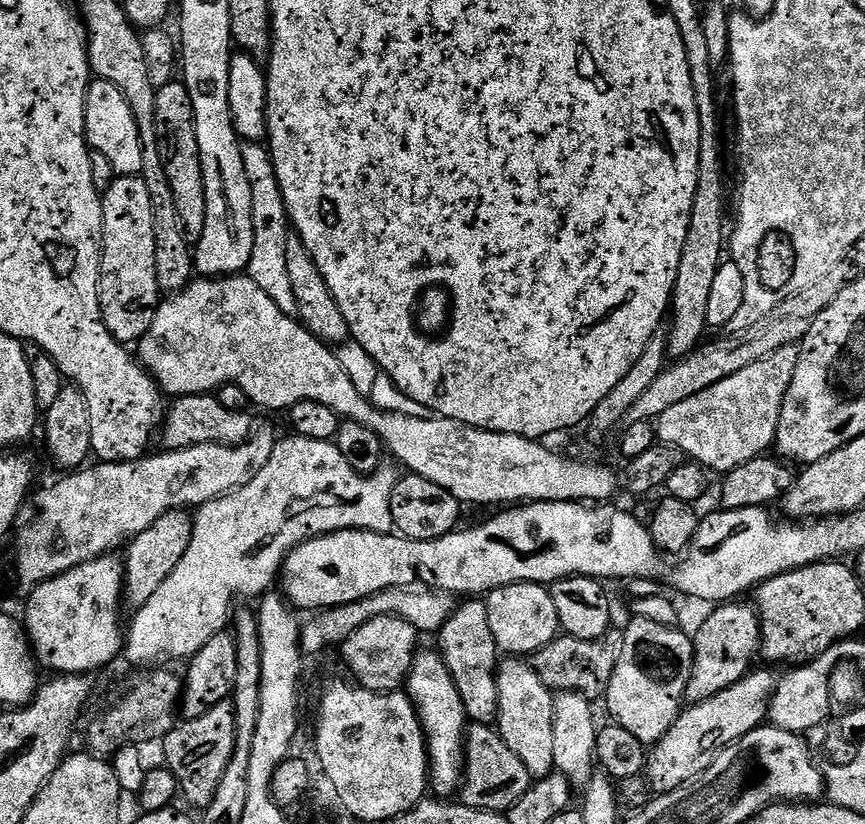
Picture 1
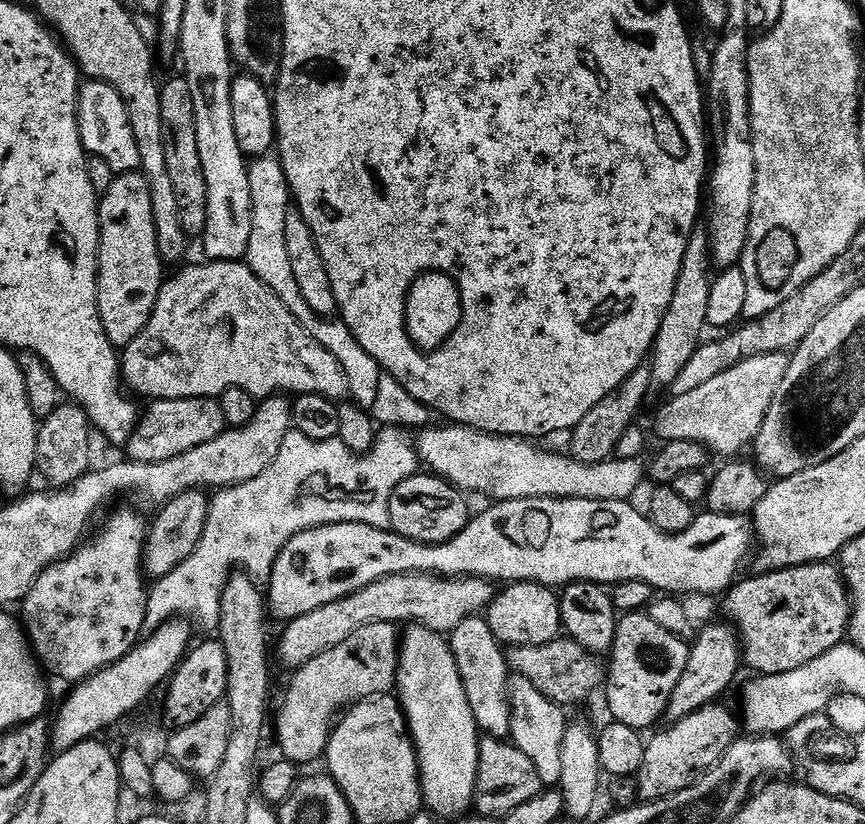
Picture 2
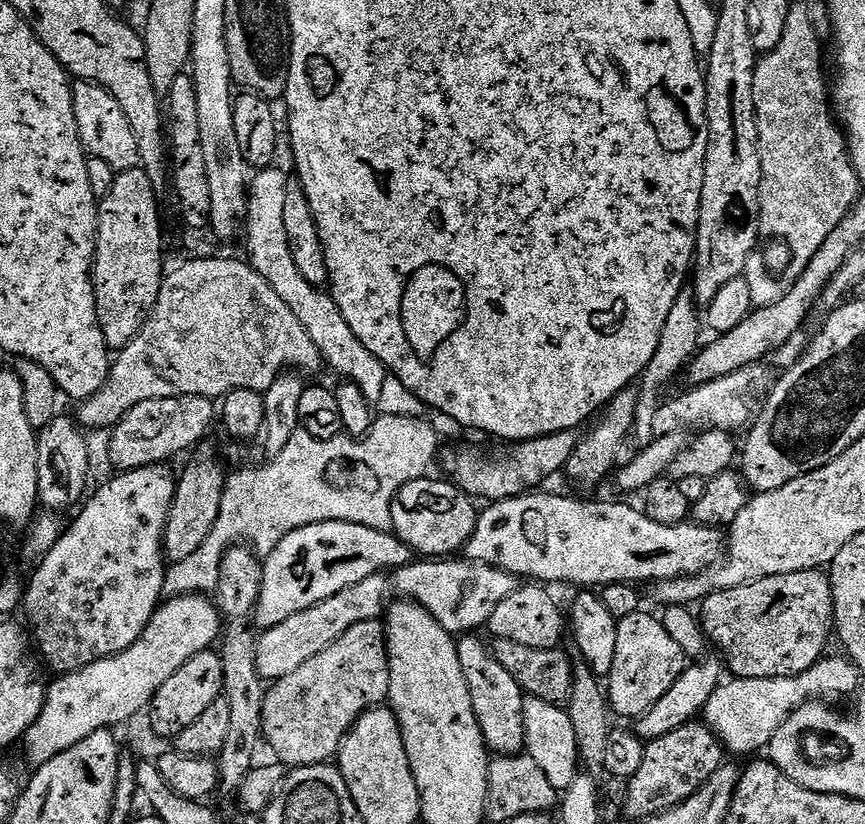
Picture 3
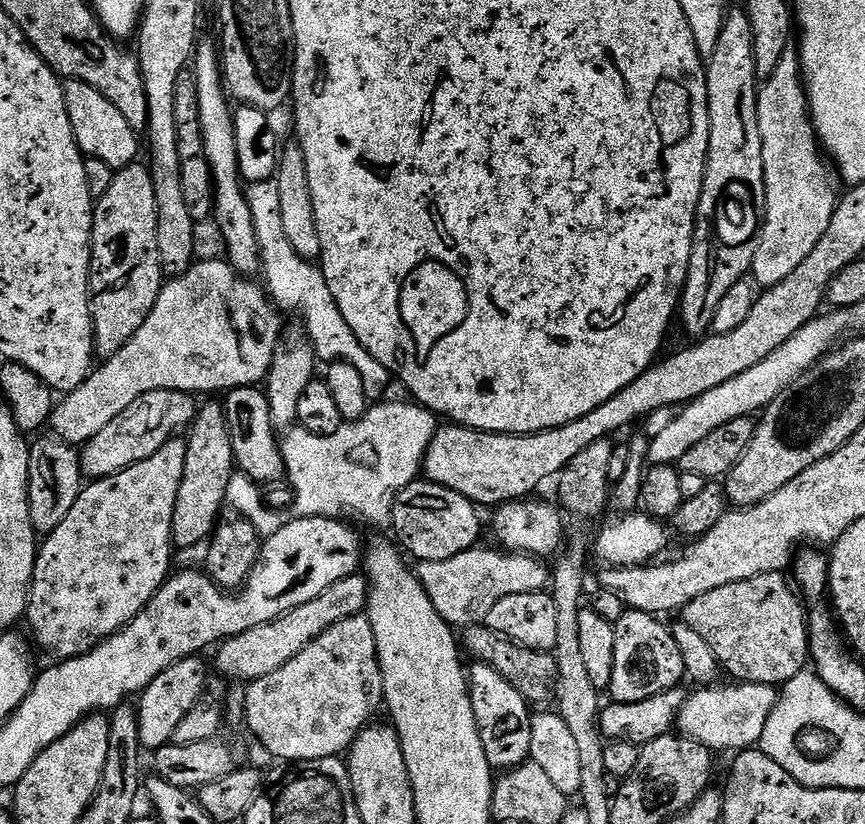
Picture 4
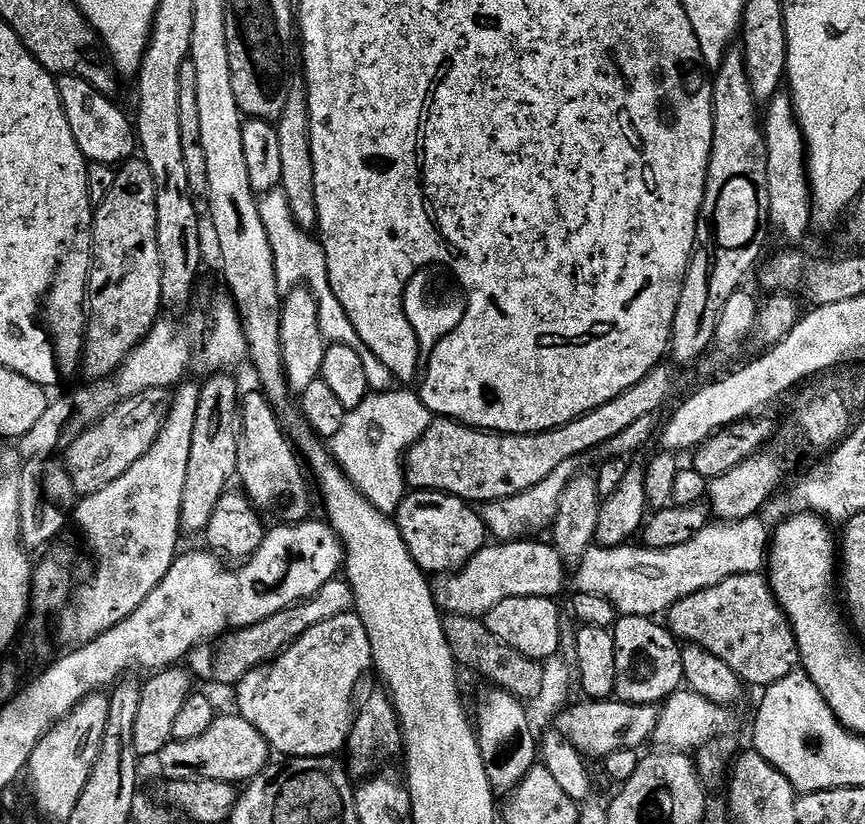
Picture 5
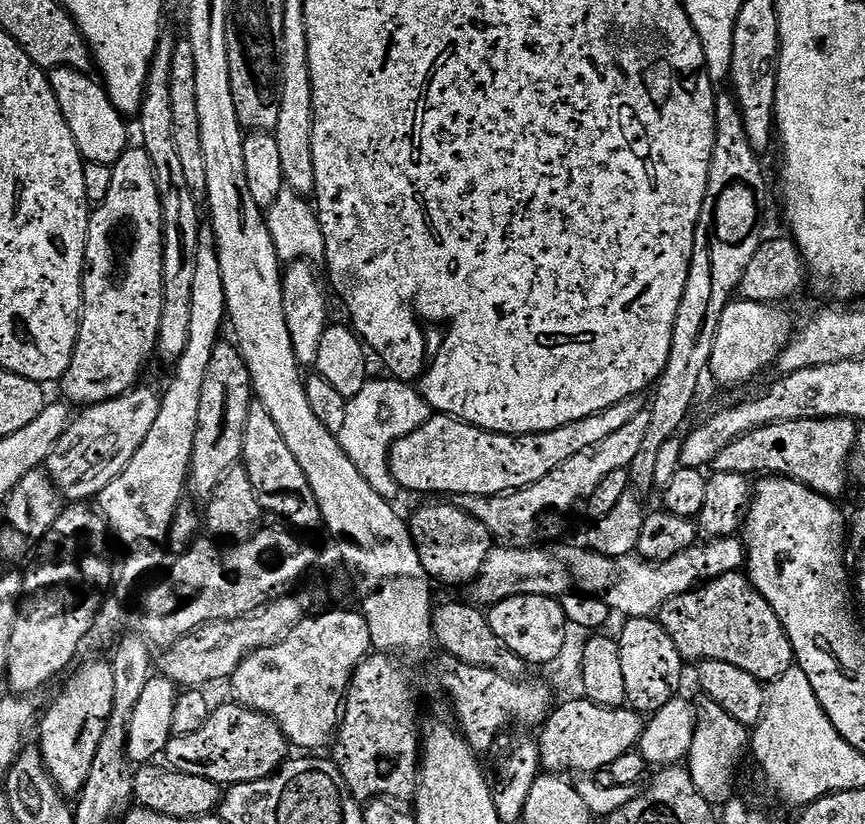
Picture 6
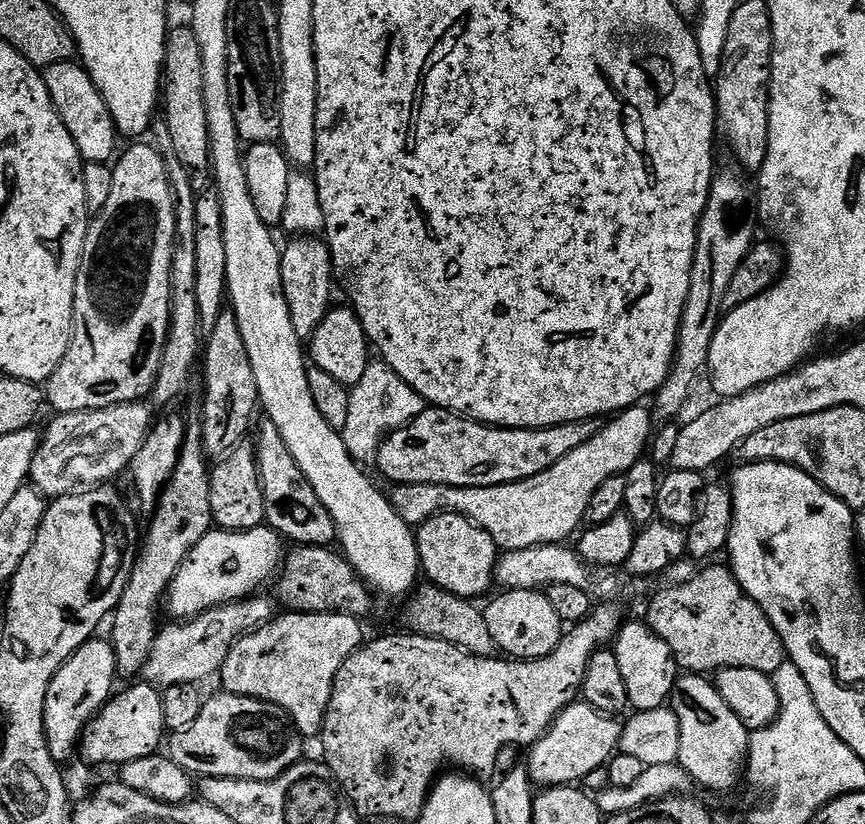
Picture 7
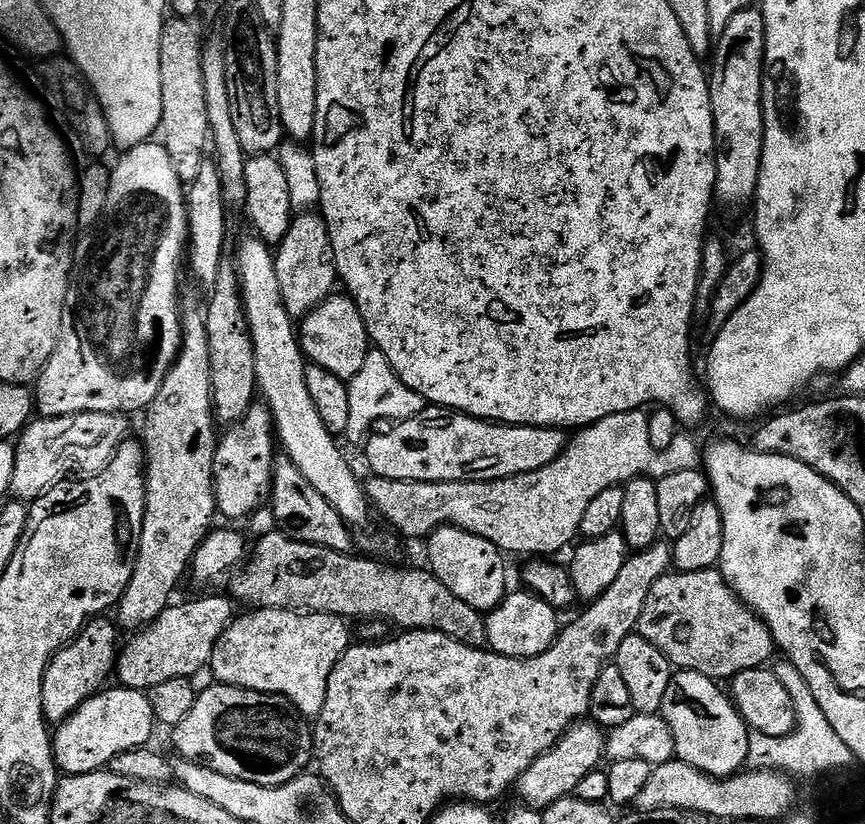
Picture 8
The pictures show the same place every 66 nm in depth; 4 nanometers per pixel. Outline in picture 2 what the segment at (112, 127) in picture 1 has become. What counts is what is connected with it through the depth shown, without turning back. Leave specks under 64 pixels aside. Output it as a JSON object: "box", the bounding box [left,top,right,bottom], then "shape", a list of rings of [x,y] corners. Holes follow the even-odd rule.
{"box":[76,79,139,174],"shape":[[[85,79],[80,85],[80,96],[76,100],[76,117],[80,141],[89,156],[110,162],[110,170],[114,174],[139,169],[138,142],[134,142],[134,126],[130,126],[128,106],[114,86],[101,80]]]}

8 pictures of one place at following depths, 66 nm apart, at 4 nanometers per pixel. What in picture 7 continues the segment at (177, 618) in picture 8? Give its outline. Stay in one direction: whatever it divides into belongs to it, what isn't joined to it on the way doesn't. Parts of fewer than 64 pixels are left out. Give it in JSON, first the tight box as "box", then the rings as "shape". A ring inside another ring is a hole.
{"box":[143,594,278,689],"shape":[[[257,594],[247,600],[235,600],[233,604],[220,604],[201,612],[190,620],[168,622],[168,625],[157,631],[152,649],[144,663],[143,679],[161,689],[179,684],[199,685],[200,680],[208,680],[219,673],[226,662],[226,654],[247,632],[273,619],[278,612],[278,604],[271,595]],[[277,608],[277,609],[276,609]]]}

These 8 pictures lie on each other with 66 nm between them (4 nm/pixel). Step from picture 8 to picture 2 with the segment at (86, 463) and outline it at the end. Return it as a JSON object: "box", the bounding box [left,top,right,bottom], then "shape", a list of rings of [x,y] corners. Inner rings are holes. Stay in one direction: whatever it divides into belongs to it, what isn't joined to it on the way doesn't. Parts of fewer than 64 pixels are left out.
{"box":[126,396,226,464],"shape":[[[199,396],[181,400],[153,400],[147,406],[148,413],[139,417],[126,445],[126,456],[129,460],[147,464],[166,462],[170,458],[178,458],[178,454],[186,454],[186,450],[194,450],[206,442],[214,442],[218,434],[226,431],[220,401],[216,398]]]}

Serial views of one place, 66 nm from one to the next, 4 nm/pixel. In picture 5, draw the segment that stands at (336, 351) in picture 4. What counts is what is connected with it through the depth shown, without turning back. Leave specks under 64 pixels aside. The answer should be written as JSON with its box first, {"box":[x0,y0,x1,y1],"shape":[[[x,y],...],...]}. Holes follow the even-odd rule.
{"box":[259,188,394,392],"shape":[[[271,188],[259,197],[262,226],[266,226],[266,238],[270,238],[270,250],[274,254],[274,270],[278,274],[278,286],[281,293],[288,293],[291,288],[306,286],[314,294],[318,302],[318,322],[325,341],[350,346],[362,358],[362,366],[366,366],[366,382],[372,392],[386,392],[393,387],[394,377],[388,367],[358,338],[358,330],[354,330],[354,322],[346,318],[346,310],[342,310],[342,302],[334,298],[334,290],[330,286],[330,274],[326,266],[326,254],[319,239],[311,231],[302,229],[294,222],[294,214],[290,214],[290,201],[281,188]]]}

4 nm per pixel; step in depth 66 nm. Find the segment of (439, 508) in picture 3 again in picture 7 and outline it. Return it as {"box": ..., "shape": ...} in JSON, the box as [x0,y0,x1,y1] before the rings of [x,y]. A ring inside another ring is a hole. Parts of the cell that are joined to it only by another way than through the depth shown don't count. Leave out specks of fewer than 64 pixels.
{"box":[415,512,498,601],"shape":[[[440,512],[419,525],[415,533],[420,567],[423,575],[431,583],[470,601],[475,601],[476,596],[487,597],[493,591],[491,588],[494,588],[496,578],[498,549],[494,538],[486,530],[482,530],[466,516],[459,516],[456,512]]]}

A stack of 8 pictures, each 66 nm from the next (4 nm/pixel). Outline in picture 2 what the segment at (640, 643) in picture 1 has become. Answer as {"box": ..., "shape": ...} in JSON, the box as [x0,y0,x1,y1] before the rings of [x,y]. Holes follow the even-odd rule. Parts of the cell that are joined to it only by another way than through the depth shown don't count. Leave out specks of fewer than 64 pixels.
{"box":[602,611,689,730],"shape":[[[647,611],[623,613],[616,622],[616,637],[610,653],[612,661],[609,659],[606,664],[606,687],[602,692],[602,696],[608,699],[608,712],[612,715],[609,717],[615,723],[637,730],[650,727],[662,716],[666,708],[666,697],[678,684],[678,678],[682,678],[689,651],[689,645],[681,637],[670,634],[670,630],[662,630],[662,626],[658,626],[658,622],[654,622]]]}

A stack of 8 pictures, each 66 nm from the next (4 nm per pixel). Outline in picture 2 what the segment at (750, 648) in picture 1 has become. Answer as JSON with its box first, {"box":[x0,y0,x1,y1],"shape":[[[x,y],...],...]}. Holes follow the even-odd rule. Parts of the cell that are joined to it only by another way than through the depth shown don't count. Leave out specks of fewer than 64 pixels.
{"box":[666,623,742,722],"shape":[[[727,623],[712,624],[704,628],[695,637],[696,645],[691,645],[686,662],[686,670],[678,684],[666,697],[666,716],[675,722],[694,714],[694,710],[704,708],[708,704],[719,701],[720,695],[732,684],[736,671],[742,668],[742,653],[733,629]]]}

